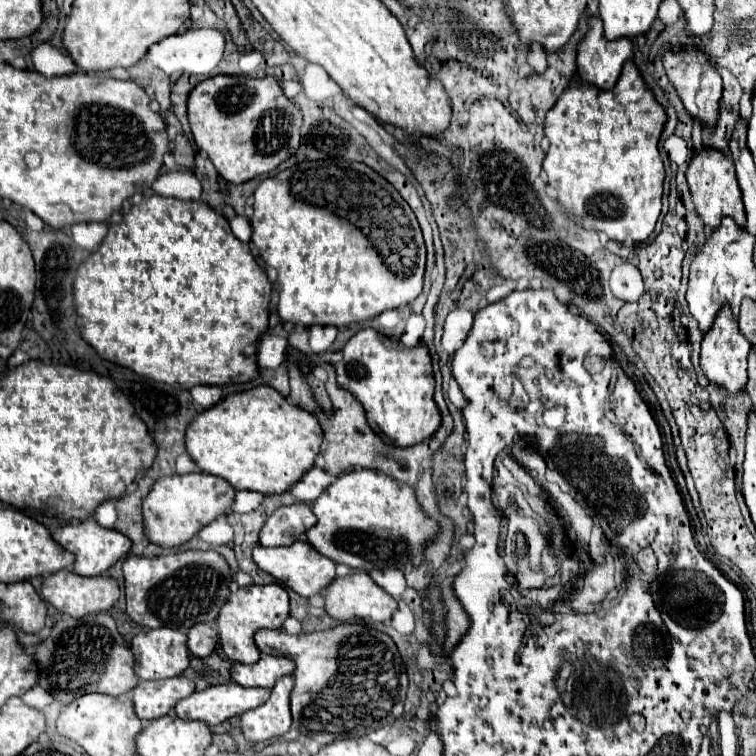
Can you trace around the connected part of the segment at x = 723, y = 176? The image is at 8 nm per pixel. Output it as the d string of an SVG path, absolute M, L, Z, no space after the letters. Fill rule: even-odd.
M703 147L699 153L691 157L691 163L685 171L693 203L697 207L697 213L701 213L701 219L707 227L715 229L721 223L721 217L731 217L735 219L737 225L745 225L745 209L743 209L743 199L741 199L741 189L733 171L733 161L723 155L717 149Z

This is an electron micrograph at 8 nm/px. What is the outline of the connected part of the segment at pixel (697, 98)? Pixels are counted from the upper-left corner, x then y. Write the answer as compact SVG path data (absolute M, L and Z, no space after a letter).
M685 47L681 51L665 51L663 65L665 65L667 77L675 85L687 113L691 117L697 117L703 125L713 125L717 121L717 113L719 113L721 75L715 69L715 65L709 63L709 55L699 49L693 49L693 47Z

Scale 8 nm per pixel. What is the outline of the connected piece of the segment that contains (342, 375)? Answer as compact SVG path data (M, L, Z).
M363 329L355 333L345 349L343 361L335 365L337 383L349 389L365 407L367 421L377 425L379 433L399 447L417 445L431 437L441 425L441 413L433 401L433 367L429 349L415 345L407 349L397 337L381 335L375 329Z

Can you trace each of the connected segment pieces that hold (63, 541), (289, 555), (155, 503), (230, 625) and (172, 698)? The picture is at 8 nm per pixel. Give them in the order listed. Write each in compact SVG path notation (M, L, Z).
M87 519L79 525L61 527L59 531L53 533L53 537L61 547L65 547L67 551L71 551L77 557L75 565L73 565L73 571L79 573L79 575L85 575L85 577L97 577L97 575L105 573L121 557L125 557L131 549L131 539L127 535L123 535L115 529L105 529L105 527L97 525L97 521L93 521L93 519Z
M297 541L297 543L293 543L293 545L289 545L289 547L275 547L275 549L271 549L271 547L257 547L257 551L253 551L253 559L255 559L255 563L263 569L263 571L267 571L267 573L271 573L275 579L279 579L285 587L289 587L289 589L293 589L297 595L301 595L301 597L313 597L313 595L321 595L323 591L325 591L325 587L337 577L337 573L335 573L335 561L331 561L331 559L327 559L327 557L323 557L321 553L317 553L309 543L305 543L305 541Z
M207 473L163 477L153 485L143 503L145 533L153 543L159 543L163 547L181 547L183 543L191 541L205 525L215 521L219 515L231 511L233 501L235 489L229 481L221 477Z
M279 583L251 585L245 589L239 589L229 597L229 603L225 603L225 607L217 617L219 645L223 647L225 655L231 661L257 663L261 657L261 651L257 649L253 635L259 629L281 629L287 617L289 617L289 597L287 597L287 589L281 587Z
M173 677L161 681L139 681L131 691L135 713L141 721L151 721L167 715L177 701L189 697L195 691L195 681L189 677Z

